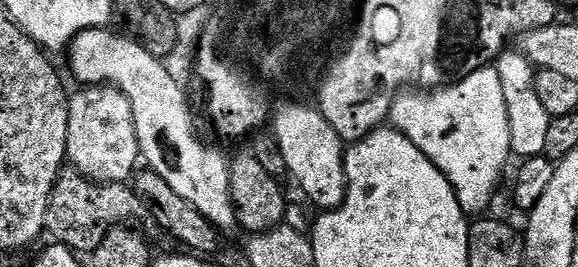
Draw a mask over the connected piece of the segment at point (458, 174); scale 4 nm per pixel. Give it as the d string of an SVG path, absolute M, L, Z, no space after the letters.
M489 65L470 73L465 79L459 79L451 87L439 89L408 89L397 94L392 100L390 123L400 131L450 181L454 193L458 197L458 205L462 205L464 214L469 217L479 216L492 203L496 195L496 186L504 175L504 166L513 158L512 130L510 129L510 113L506 105L506 93L502 89L502 77L498 77L495 66Z

